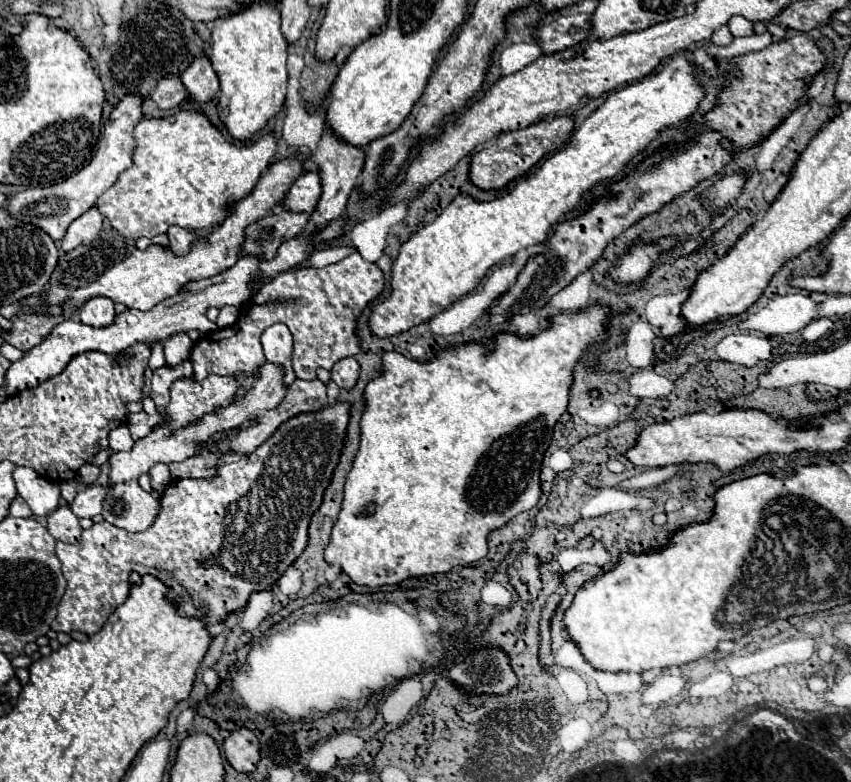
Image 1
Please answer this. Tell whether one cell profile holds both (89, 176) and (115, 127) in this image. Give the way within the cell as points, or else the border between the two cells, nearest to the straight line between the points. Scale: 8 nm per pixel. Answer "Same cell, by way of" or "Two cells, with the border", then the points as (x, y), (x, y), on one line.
Same cell, by way of (107, 152)

